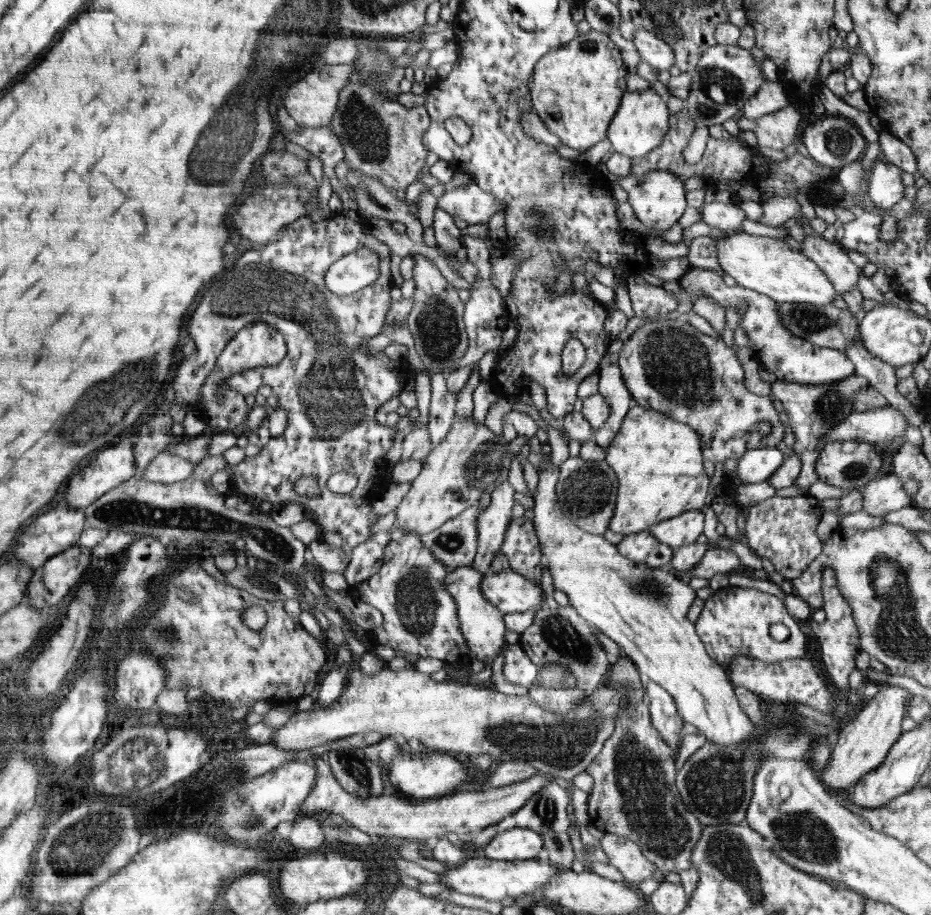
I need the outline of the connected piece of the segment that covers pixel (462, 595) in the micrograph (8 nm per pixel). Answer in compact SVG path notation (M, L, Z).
M456 567L450 569L447 576L447 590L458 603L459 624L462 627L464 641L467 642L473 659L480 660L484 664L490 664L504 651L504 622L503 611L499 607L488 602L483 592L484 573L474 568Z

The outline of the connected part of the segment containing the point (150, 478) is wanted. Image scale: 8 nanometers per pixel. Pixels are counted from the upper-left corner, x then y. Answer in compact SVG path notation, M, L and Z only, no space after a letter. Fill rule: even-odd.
M164 450L150 461L144 473L138 473L139 477L147 482L175 484L192 475L192 462Z

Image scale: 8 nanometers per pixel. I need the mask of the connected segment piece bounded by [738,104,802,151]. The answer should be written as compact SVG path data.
M788 104L783 109L758 119L746 119L743 116L738 120L738 124L742 131L752 130L754 132L759 148L783 151L784 148L793 144L798 134L801 118L798 109Z

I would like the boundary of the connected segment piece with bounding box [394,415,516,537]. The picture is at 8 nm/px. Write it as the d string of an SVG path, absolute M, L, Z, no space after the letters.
M472 415L468 419L454 416L452 428L422 462L422 470L396 508L395 533L414 532L421 537L456 518L466 508L480 502L484 494L491 494L502 482L512 478L515 455L504 434L494 434L485 422L477 423Z

